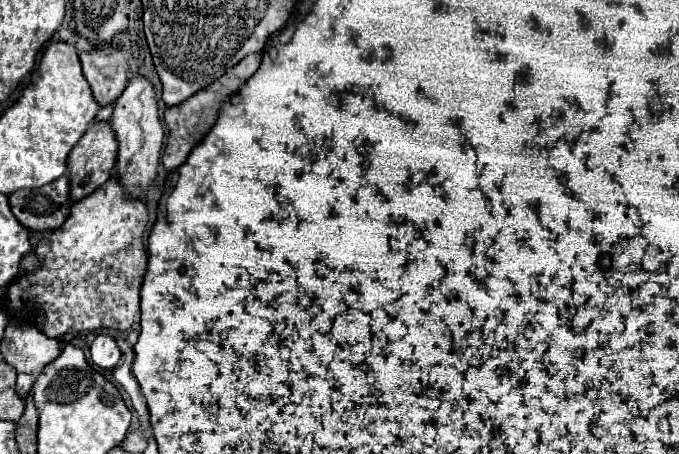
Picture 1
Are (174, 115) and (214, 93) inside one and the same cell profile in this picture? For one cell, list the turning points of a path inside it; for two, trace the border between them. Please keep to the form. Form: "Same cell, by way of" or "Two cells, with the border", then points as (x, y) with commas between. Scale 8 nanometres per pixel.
Same cell, by way of (193, 104)

